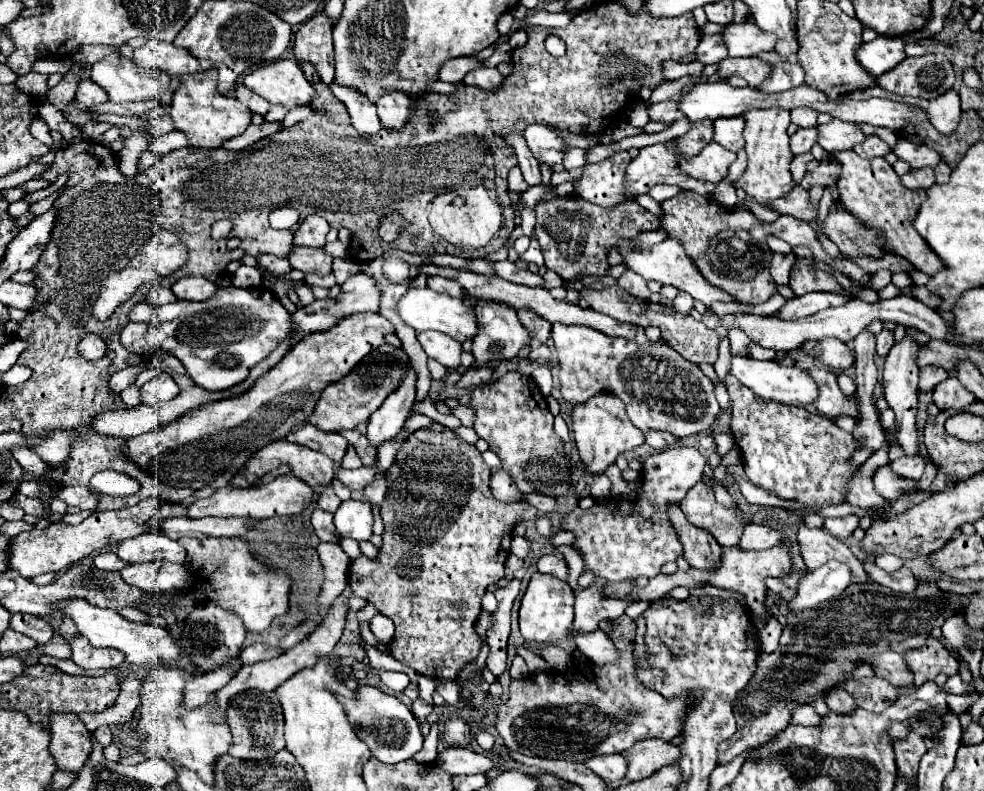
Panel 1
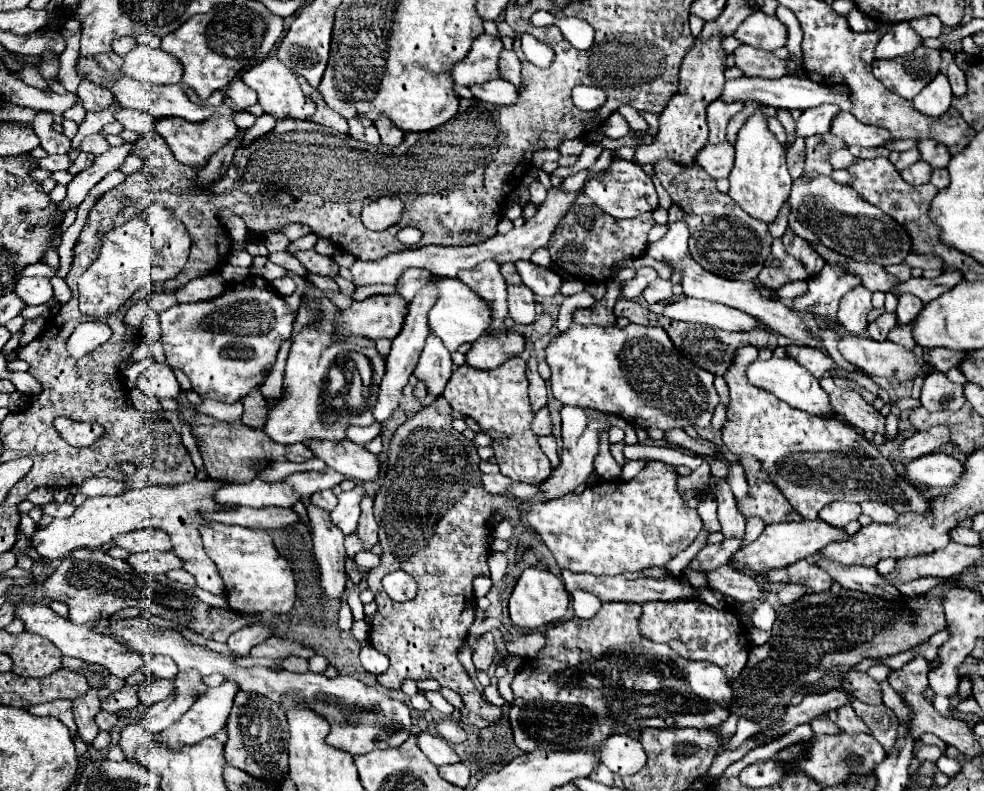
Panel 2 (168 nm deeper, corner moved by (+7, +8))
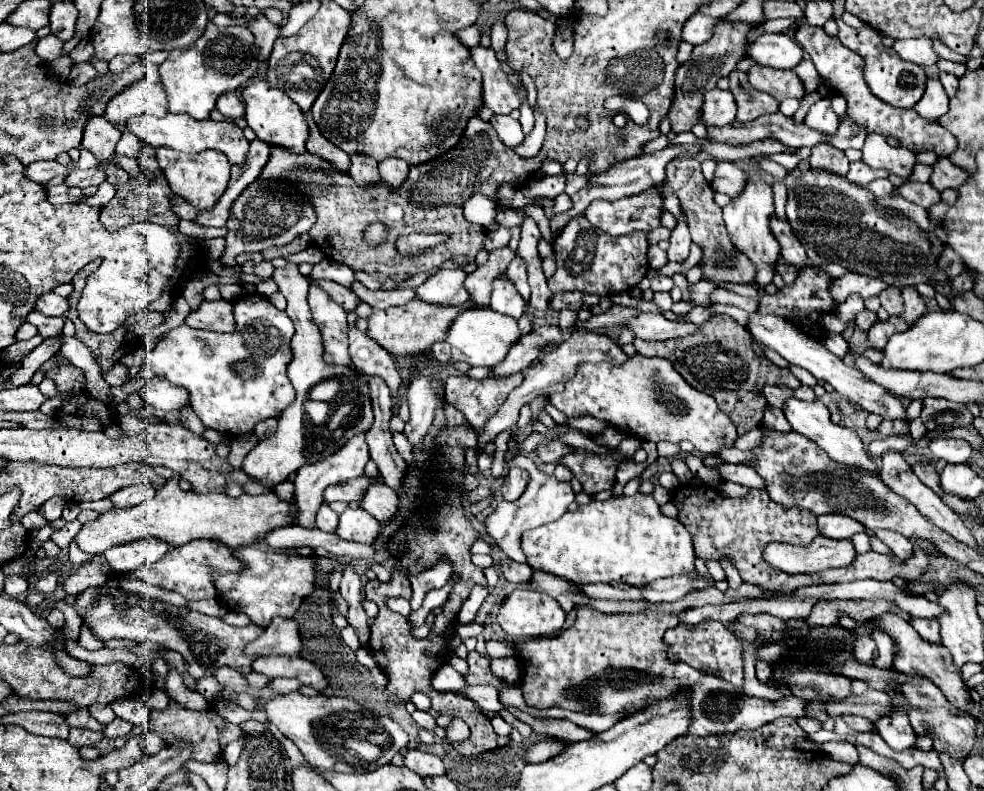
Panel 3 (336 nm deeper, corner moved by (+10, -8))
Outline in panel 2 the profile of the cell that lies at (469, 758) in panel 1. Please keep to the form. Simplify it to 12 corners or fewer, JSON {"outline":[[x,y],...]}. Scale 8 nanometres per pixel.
{"outline":[[420,732],[418,746],[436,766],[460,762],[444,738]]}

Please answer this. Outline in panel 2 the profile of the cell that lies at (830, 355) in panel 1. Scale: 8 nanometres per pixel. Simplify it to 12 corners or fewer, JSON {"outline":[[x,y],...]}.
{"outline":[[844,336],[838,350],[868,376],[914,380],[934,372],[890,340]]}

